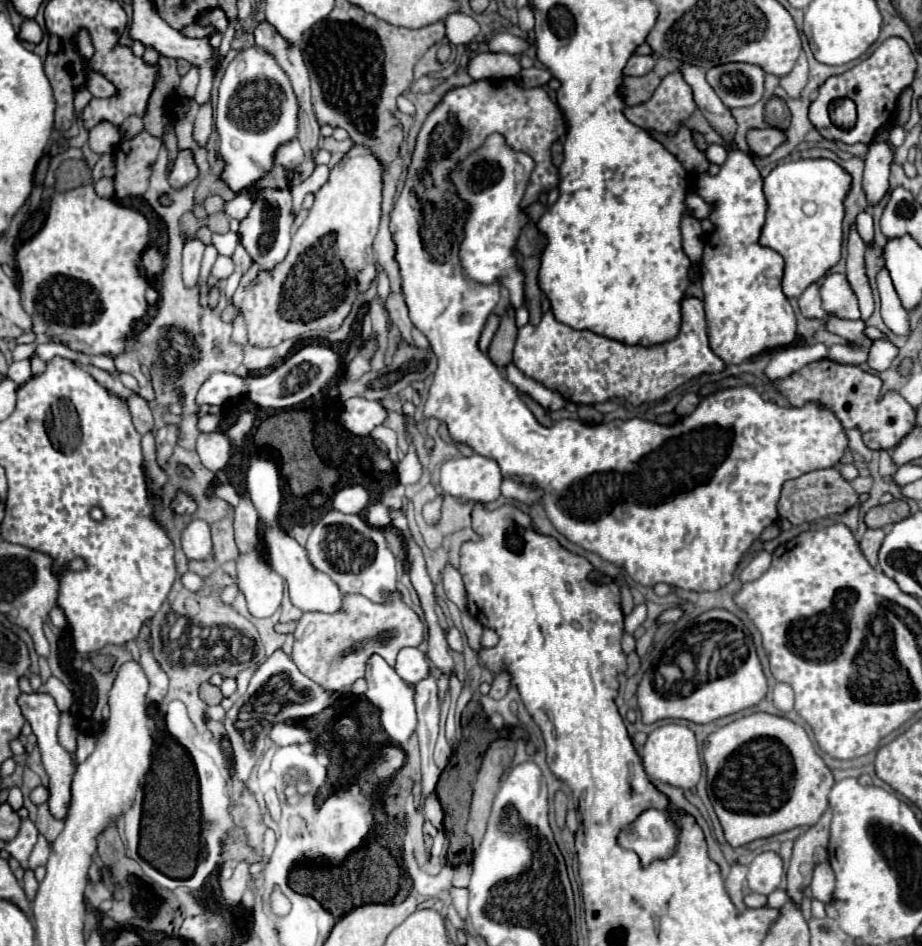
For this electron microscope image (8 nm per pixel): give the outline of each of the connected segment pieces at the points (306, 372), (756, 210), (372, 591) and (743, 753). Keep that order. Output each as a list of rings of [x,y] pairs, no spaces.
[[[306,345],[300,351],[296,351],[292,357],[288,357],[280,367],[276,367],[274,371],[270,371],[268,375],[262,375],[262,377],[242,379],[238,375],[218,373],[219,381],[214,382],[223,382],[223,388],[232,390],[230,391],[232,398],[243,394],[250,397],[260,407],[290,409],[290,407],[300,405],[308,397],[318,395],[336,377],[336,373],[338,373],[338,355],[328,347]]]
[[[730,151],[720,173],[716,177],[698,177],[694,191],[714,205],[710,221],[716,229],[706,237],[700,267],[710,349],[726,365],[738,365],[762,351],[794,343],[796,315],[780,287],[784,259],[758,243],[766,199],[752,155]]]
[[[328,511],[314,525],[314,531],[312,531],[310,539],[308,539],[306,551],[308,551],[308,557],[310,557],[312,565],[318,571],[330,575],[336,581],[336,585],[340,587],[342,593],[358,593],[358,595],[364,595],[370,601],[388,601],[390,599],[390,593],[396,593],[398,591],[396,559],[394,559],[394,555],[390,551],[390,545],[386,543],[386,539],[380,533],[380,529],[370,527],[360,515],[344,515],[344,513],[338,513],[338,511]]]
[[[752,713],[752,715],[746,715],[746,717],[740,717],[720,729],[716,729],[714,733],[708,735],[708,741],[704,745],[704,763],[706,763],[706,771],[708,771],[708,795],[710,795],[710,801],[714,805],[714,811],[720,819],[720,825],[724,829],[724,837],[726,841],[732,845],[732,847],[742,847],[742,845],[748,845],[756,839],[764,839],[764,837],[772,837],[772,835],[778,835],[778,833],[784,833],[784,831],[790,831],[794,827],[810,827],[814,823],[818,823],[818,817],[822,817],[822,813],[828,809],[828,793],[834,785],[834,775],[832,771],[826,767],[826,763],[822,761],[822,757],[814,751],[812,747],[812,741],[808,739],[806,731],[786,719],[786,717],[778,717],[778,715],[768,715],[768,713]]]

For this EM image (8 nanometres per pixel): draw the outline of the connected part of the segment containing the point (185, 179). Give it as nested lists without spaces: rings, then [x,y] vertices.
[[[182,151],[178,157],[176,157],[176,163],[174,163],[174,169],[170,173],[170,185],[172,187],[184,187],[186,183],[190,183],[194,177],[198,175],[198,169],[192,161],[192,155],[188,151]]]

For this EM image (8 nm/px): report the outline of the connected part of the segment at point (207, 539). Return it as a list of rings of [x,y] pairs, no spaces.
[[[194,519],[182,531],[182,549],[188,559],[194,561],[210,561],[212,553],[212,533],[210,525],[202,519]]]

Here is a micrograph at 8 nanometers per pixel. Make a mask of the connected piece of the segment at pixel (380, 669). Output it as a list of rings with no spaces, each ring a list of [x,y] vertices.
[[[374,653],[374,657],[368,657],[368,661],[366,661],[366,681],[368,681],[366,699],[382,711],[380,723],[382,723],[382,729],[388,733],[390,743],[404,745],[416,729],[414,689],[410,685],[406,685],[406,681],[402,681],[396,675],[396,671],[390,665],[386,665],[386,661],[382,661],[382,657],[378,657],[378,653]]]

